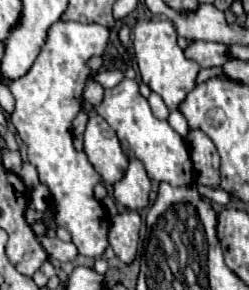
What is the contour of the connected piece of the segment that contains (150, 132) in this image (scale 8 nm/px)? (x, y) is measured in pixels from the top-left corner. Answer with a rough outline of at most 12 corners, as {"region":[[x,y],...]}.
{"region":[[125,77],[97,107],[151,179],[191,183],[183,137]]}

